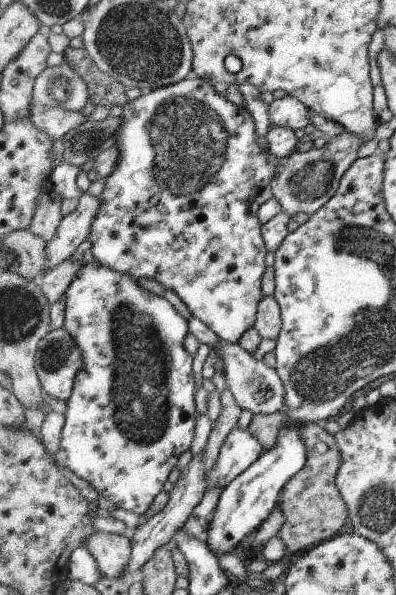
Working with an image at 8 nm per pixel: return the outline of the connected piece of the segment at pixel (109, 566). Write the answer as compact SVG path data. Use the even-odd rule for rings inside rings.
M94 530L88 539L84 540L84 546L87 546L90 554L94 556L103 576L120 578L126 572L132 554L131 539L127 534Z

